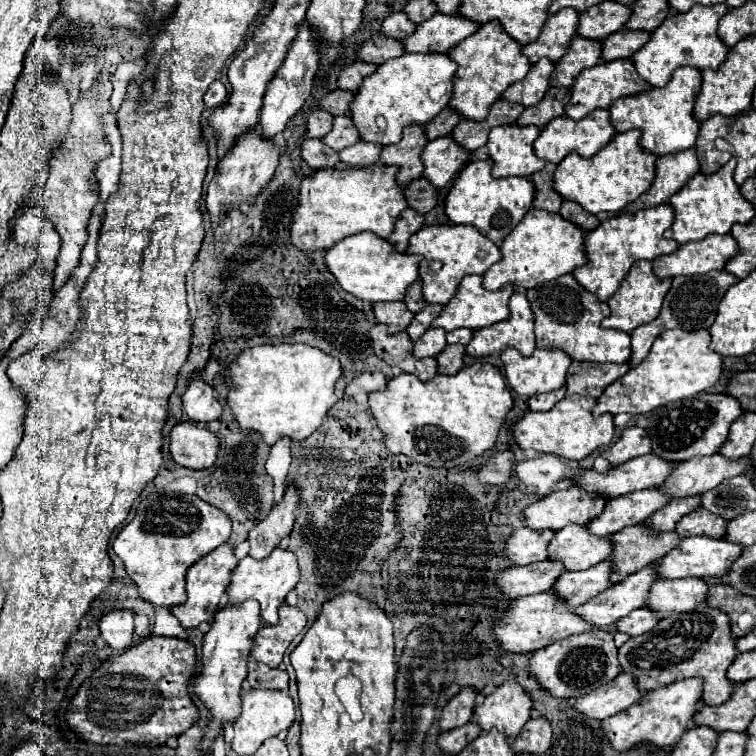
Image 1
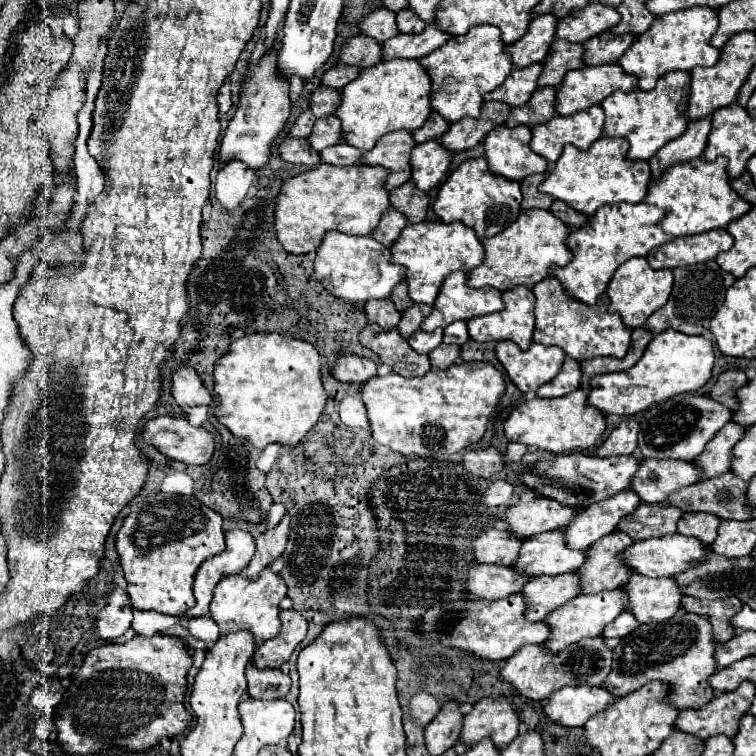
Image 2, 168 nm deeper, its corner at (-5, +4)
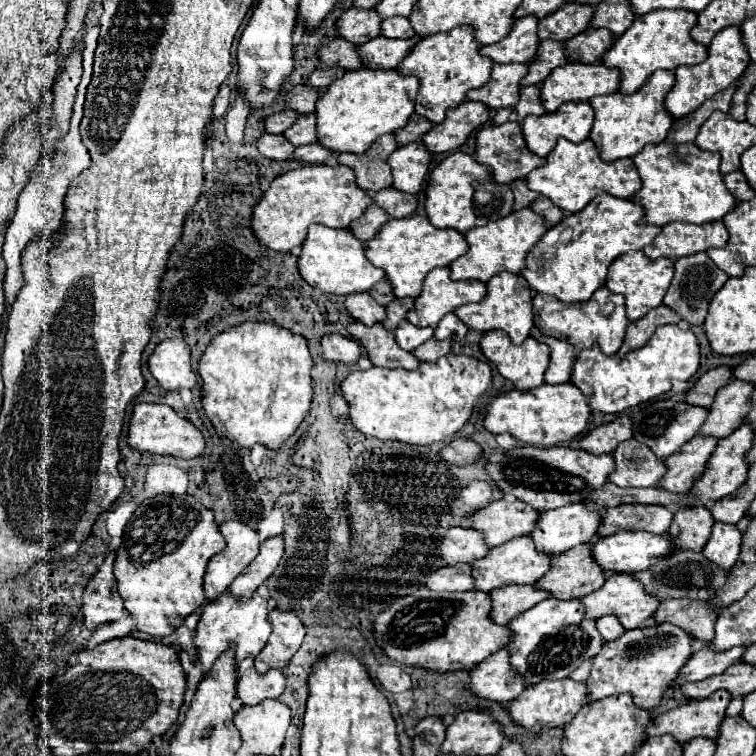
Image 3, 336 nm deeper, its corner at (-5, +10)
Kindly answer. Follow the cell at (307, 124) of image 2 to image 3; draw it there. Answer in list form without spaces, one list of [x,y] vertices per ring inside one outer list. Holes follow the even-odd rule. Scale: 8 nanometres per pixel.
[[[285,110],[285,112],[273,114],[265,120],[265,130],[271,134],[283,134],[287,128],[291,128],[295,124],[297,118],[299,118],[299,112],[295,112],[295,110]]]

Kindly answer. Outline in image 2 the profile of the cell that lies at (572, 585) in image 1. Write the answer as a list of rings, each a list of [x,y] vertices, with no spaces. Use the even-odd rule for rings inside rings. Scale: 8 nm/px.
[[[573,572],[531,578],[525,584],[525,590],[521,590],[525,598],[525,616],[529,618],[529,622],[543,620],[545,614],[559,608],[569,598],[575,598],[579,592],[579,576]]]

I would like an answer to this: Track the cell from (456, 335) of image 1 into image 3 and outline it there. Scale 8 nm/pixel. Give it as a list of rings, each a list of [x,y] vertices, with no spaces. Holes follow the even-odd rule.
[[[451,312],[447,314],[435,328],[435,338],[437,340],[463,340],[467,334],[467,326]]]

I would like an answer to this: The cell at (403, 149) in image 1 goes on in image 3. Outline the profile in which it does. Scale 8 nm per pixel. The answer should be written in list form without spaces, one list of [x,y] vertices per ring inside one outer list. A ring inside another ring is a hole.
[[[385,134],[377,142],[371,144],[371,148],[363,154],[349,154],[343,152],[337,156],[339,164],[351,166],[357,174],[357,184],[369,192],[379,192],[383,188],[393,186],[393,174],[391,166],[387,164],[387,158],[397,150],[395,134]]]

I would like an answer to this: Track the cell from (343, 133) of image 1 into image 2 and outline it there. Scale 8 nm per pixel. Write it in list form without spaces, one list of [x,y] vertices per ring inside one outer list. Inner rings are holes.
[[[331,114],[331,116],[323,116],[323,118],[315,120],[313,132],[309,134],[307,142],[317,152],[327,148],[327,146],[339,144],[341,142],[341,122],[339,122],[339,118]]]

